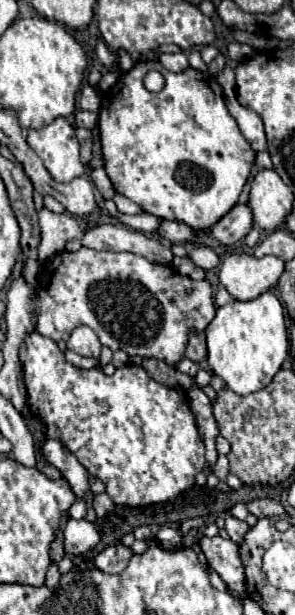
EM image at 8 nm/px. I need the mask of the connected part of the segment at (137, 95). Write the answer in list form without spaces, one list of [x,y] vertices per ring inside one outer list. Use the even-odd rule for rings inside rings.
[[[136,62],[130,72],[124,72],[120,80],[102,94],[100,108],[100,144],[104,156],[104,168],[116,188],[132,202],[136,202],[146,214],[162,220],[174,220],[190,226],[194,236],[208,232],[222,216],[226,216],[238,202],[238,196],[250,176],[256,152],[244,140],[236,120],[230,116],[222,88],[208,72],[188,68],[184,72],[168,72],[160,62]],[[150,70],[158,70],[166,84],[160,92],[148,92],[144,88],[144,76]]]

